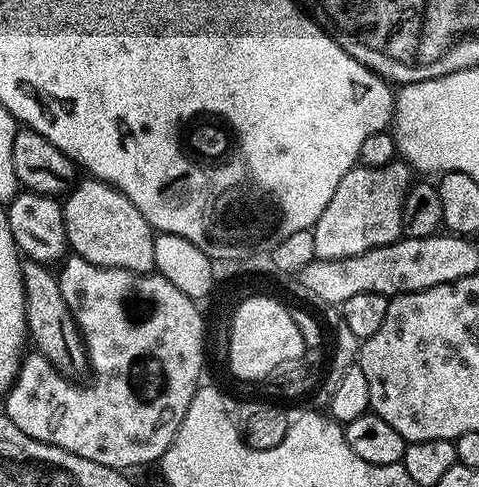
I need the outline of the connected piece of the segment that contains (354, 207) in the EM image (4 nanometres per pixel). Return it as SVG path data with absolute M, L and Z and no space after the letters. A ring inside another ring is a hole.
M394 160L385 166L361 166L352 167L346 176L334 188L334 194L330 196L330 202L326 204L326 210L318 216L311 232L314 236L314 252L316 257L326 260L342 260L348 256L358 256L362 252L370 252L370 248L378 248L382 244L390 244L401 237L402 234L402 204L408 195L410 185L410 170L403 161Z

